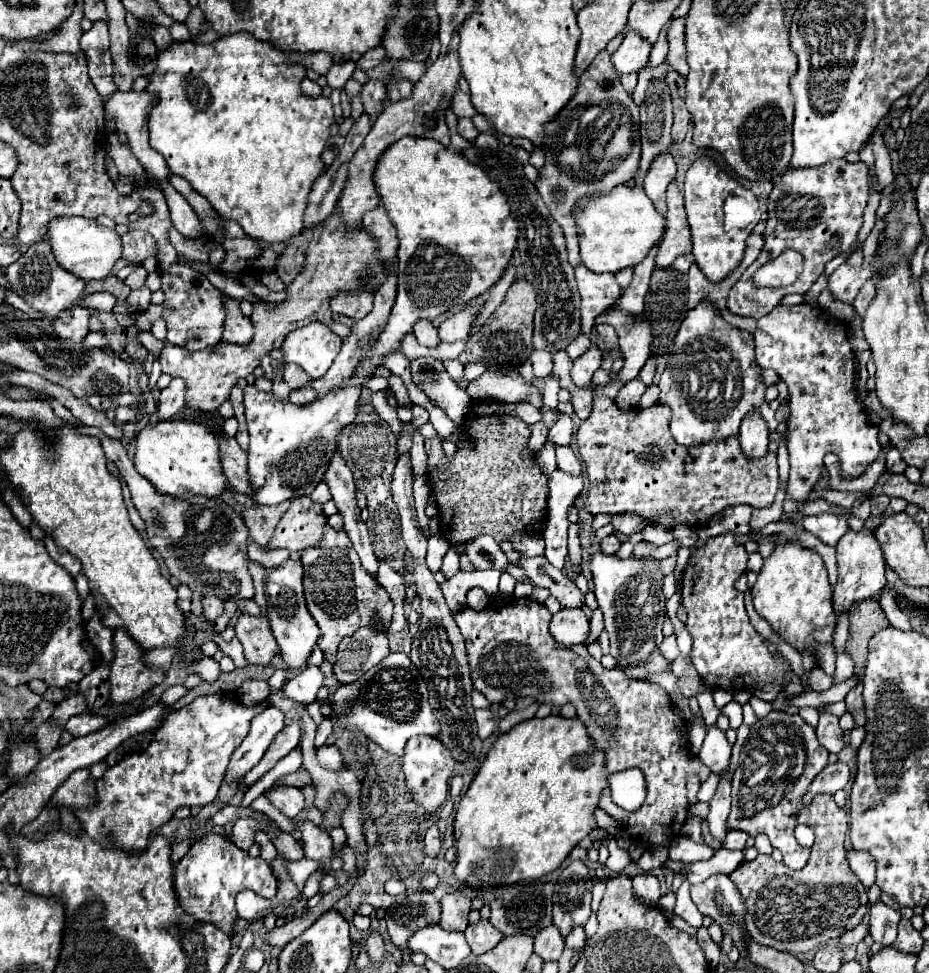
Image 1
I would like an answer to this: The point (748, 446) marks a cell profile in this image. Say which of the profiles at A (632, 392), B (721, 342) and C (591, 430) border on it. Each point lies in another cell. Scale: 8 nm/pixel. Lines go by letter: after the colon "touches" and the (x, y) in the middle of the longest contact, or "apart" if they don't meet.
A: apart
B: touches (743, 418)
C: touches (744, 453)

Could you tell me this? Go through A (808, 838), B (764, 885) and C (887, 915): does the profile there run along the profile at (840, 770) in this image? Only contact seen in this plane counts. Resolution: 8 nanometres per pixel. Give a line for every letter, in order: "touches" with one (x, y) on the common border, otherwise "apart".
A: apart
B: touches (816, 795)
C: apart

